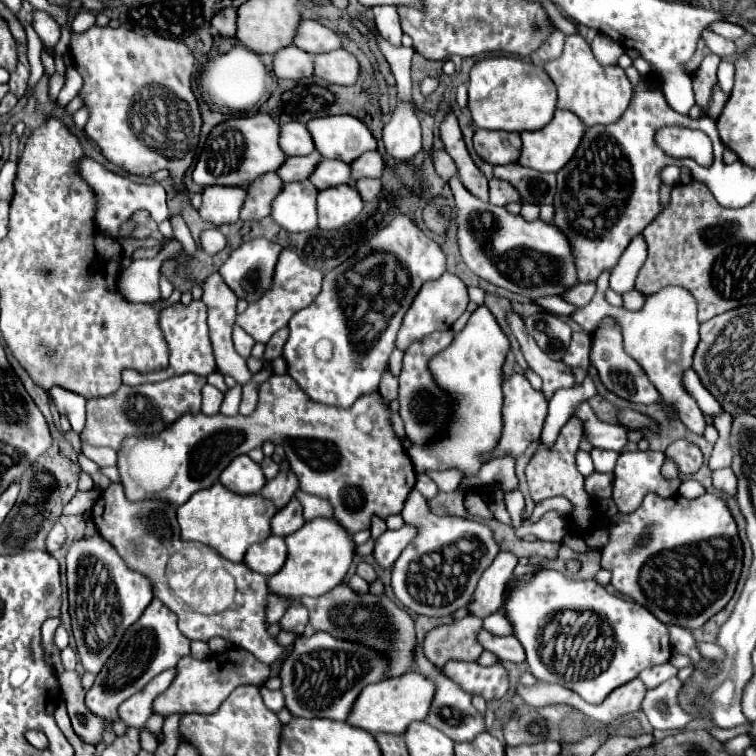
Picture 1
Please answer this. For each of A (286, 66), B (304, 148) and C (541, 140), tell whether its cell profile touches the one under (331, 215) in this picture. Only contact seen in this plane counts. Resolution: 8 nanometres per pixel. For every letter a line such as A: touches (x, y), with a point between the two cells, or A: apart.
A: apart
B: apart
C: apart

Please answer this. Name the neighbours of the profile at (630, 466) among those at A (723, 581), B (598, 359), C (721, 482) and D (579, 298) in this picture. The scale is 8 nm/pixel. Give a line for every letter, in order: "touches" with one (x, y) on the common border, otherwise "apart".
A: touches (644, 497)
B: apart
C: apart
D: apart

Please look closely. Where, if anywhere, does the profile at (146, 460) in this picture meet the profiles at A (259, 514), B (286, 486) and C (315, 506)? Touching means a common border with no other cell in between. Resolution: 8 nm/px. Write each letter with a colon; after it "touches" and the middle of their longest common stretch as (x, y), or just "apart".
A: touches (198, 491)
B: touches (297, 478)
C: touches (319, 499)

